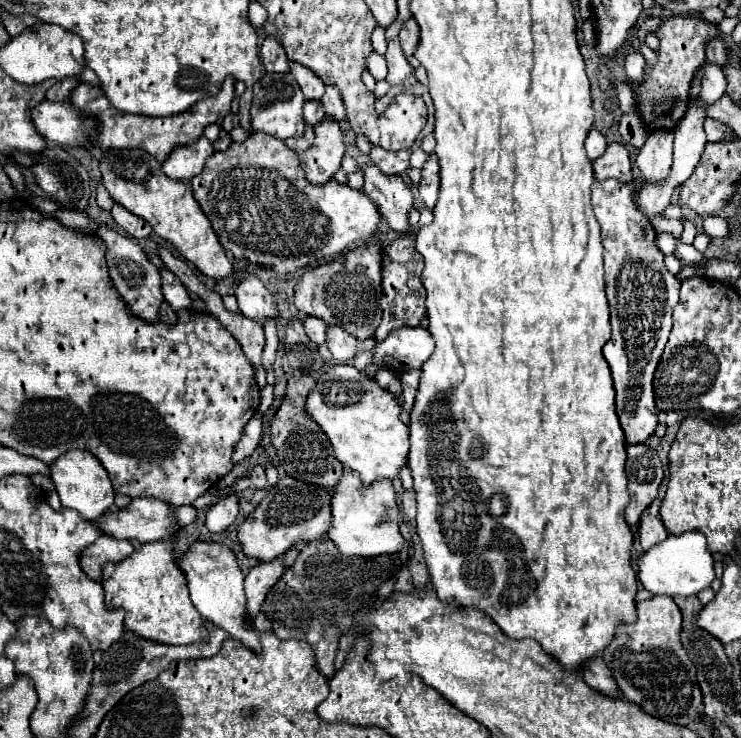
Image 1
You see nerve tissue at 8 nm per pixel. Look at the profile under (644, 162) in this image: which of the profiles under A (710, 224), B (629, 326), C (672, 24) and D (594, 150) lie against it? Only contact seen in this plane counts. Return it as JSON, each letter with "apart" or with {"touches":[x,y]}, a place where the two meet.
{"A":"apart","B":{"touches":[642,178]},"C":{"touches":[661,129]},"D":"apart"}

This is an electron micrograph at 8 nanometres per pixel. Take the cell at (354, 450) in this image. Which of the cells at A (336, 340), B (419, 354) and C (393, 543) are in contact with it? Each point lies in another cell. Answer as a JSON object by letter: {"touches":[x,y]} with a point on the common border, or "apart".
{"A":{"touches":[343,363]},"B":{"touches":[368,376]},"C":{"touches":[373,482]}}

